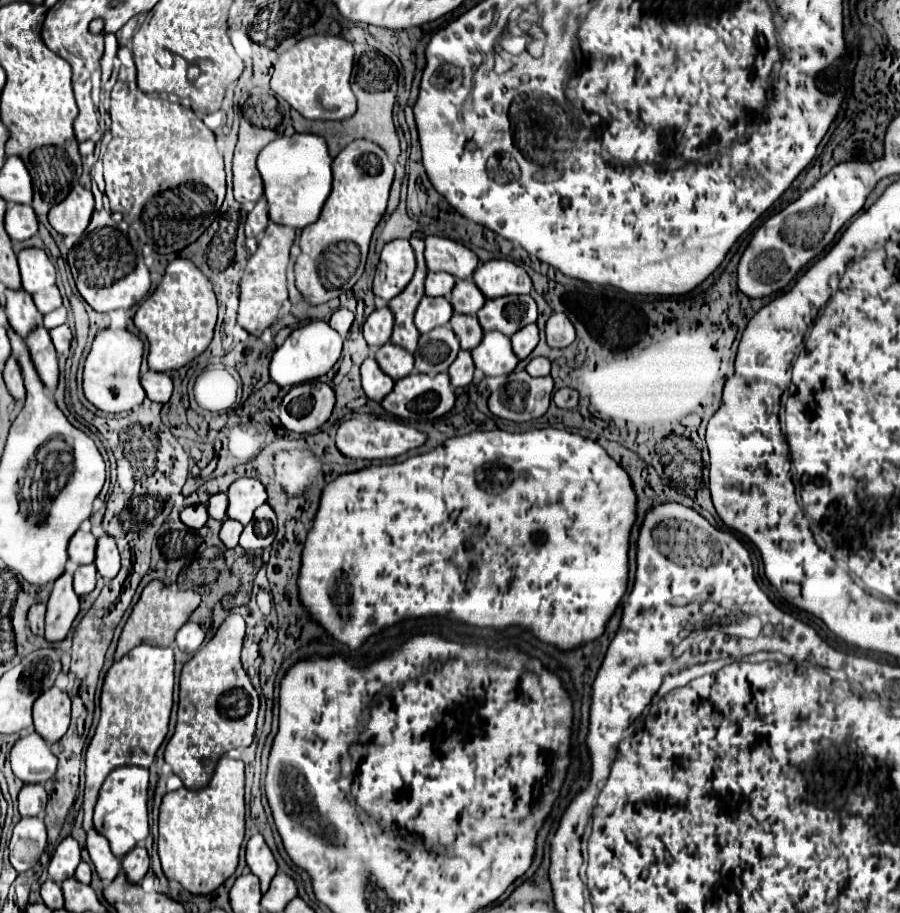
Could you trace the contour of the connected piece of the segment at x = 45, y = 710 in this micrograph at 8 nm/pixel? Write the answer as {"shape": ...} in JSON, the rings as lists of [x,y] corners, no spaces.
{"shape":[[[52,687],[44,691],[34,703],[34,727],[48,743],[56,743],[70,725],[70,697],[68,693]]]}

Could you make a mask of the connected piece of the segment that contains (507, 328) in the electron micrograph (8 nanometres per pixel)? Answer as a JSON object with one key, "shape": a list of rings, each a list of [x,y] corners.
{"shape":[[[506,295],[488,299],[478,311],[478,321],[484,331],[500,331],[506,337],[534,323],[538,317],[536,301],[530,295]]]}

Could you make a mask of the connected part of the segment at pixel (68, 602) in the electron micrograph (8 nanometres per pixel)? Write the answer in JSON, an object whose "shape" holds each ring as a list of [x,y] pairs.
{"shape":[[[64,573],[56,579],[46,605],[46,639],[52,643],[66,639],[78,613],[80,599],[72,589],[72,575]]]}

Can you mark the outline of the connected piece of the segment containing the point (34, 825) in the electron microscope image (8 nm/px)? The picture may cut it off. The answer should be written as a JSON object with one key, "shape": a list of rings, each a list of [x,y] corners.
{"shape":[[[40,817],[20,819],[10,839],[10,863],[18,873],[32,869],[46,847],[46,827]]]}

